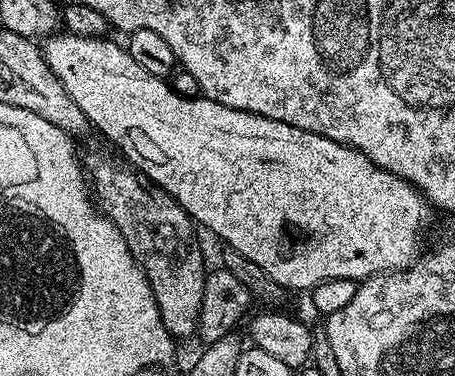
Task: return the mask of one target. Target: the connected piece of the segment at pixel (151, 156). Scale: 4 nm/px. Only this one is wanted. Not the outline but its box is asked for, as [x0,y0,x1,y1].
[40,34,432,290]

